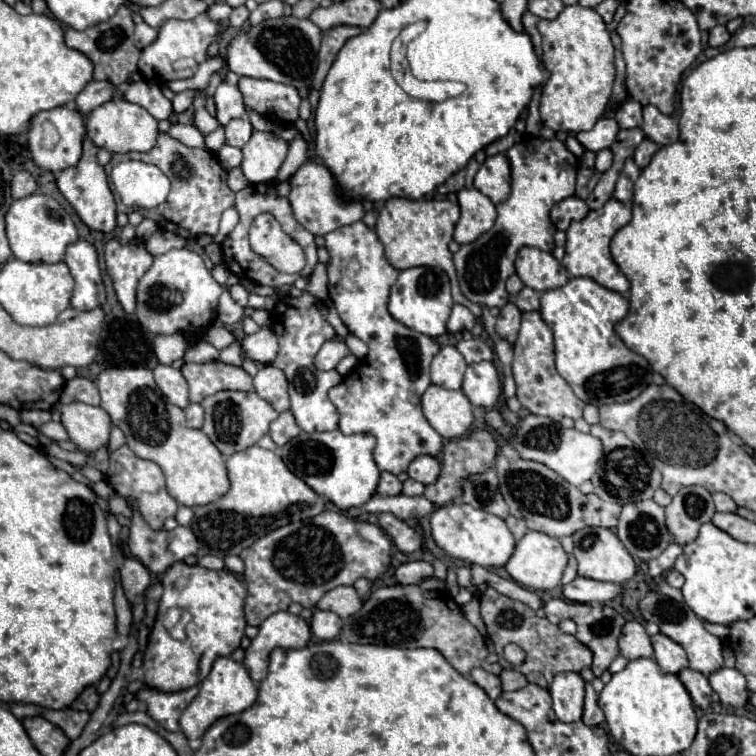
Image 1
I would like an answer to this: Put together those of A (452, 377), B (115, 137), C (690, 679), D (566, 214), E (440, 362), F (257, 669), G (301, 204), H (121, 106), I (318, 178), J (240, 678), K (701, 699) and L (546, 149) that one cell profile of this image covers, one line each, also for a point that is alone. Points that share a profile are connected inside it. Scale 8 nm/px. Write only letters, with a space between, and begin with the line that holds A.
A E
B H
C K
D
F
G I
J
L

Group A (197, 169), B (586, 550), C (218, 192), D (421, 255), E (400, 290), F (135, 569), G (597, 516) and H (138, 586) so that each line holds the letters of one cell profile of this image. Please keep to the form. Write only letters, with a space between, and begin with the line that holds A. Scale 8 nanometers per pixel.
A C
B
D
E
F H
G

